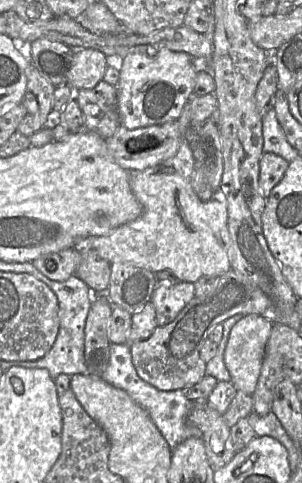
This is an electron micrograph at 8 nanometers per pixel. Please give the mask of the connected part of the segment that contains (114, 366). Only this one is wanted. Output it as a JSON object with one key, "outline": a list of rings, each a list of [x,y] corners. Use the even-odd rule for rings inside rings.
{"outline":[[[110,343],[109,352],[109,363],[101,378],[110,385],[124,390],[134,402],[148,412],[171,451],[188,438],[202,438],[202,432],[187,422],[187,416],[194,402],[188,399],[182,390],[162,391],[142,380],[133,365],[129,345]]]}

